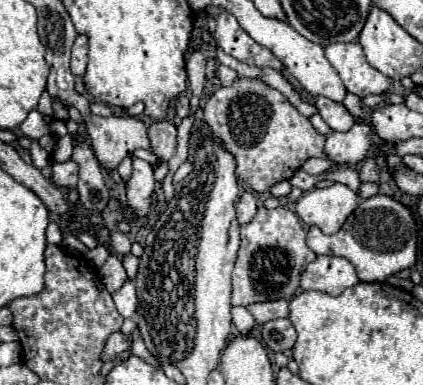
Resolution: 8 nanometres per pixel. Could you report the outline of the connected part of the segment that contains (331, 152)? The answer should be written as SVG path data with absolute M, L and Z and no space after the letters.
M354 124L348 132L332 132L326 138L324 154L328 160L346 166L358 166L370 148L372 128L368 124Z

